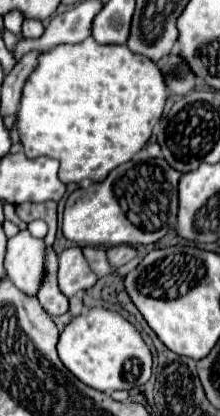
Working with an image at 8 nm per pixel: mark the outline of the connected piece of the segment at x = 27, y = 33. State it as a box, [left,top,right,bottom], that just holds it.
[21,19,43,37]

